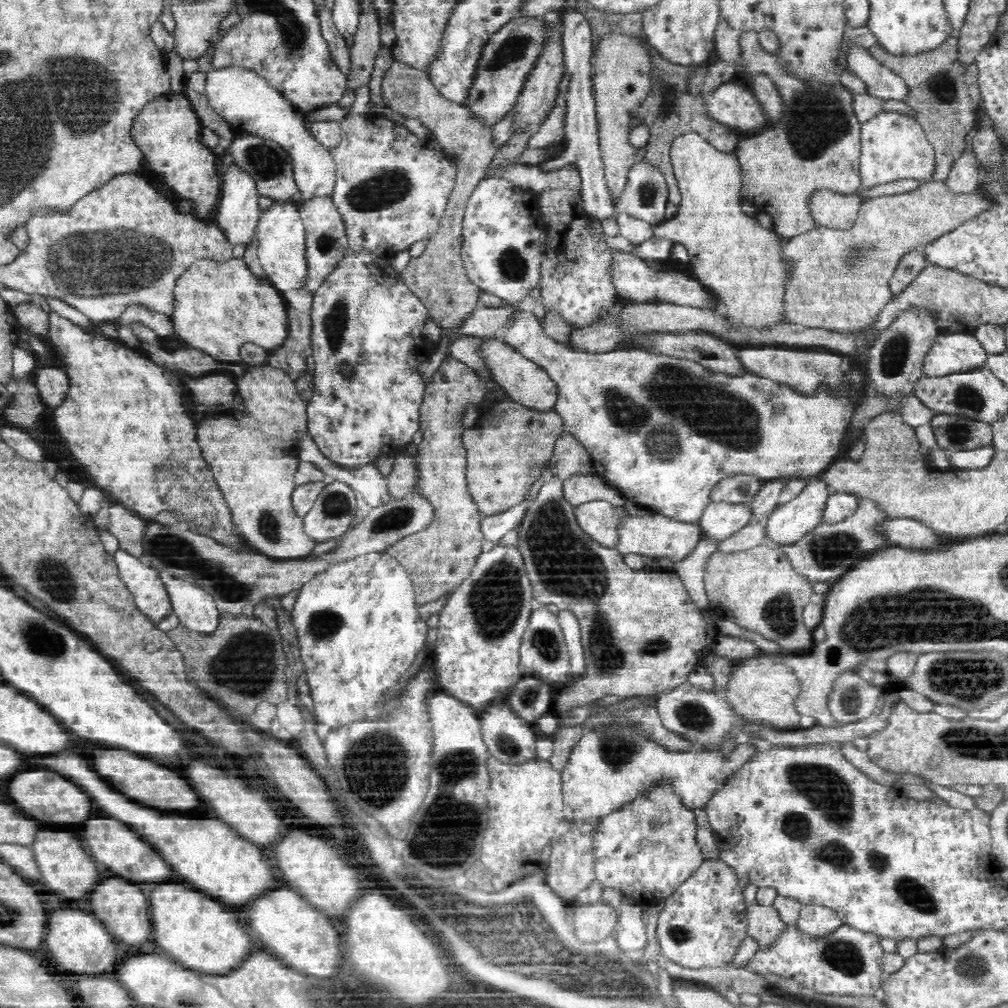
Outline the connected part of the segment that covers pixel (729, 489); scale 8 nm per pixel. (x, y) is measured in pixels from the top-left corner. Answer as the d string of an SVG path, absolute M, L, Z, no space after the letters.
M735 474L724 478L713 491L712 501L730 501L732 503L752 503L759 496L766 480L753 474Z

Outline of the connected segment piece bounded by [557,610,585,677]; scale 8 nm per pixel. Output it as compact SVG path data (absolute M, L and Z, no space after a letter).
M559 610L557 617L569 654L572 675L577 677L584 670L585 665L580 623L571 610Z

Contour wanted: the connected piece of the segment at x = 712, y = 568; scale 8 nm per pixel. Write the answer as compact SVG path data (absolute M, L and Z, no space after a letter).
M768 543L740 552L714 552L703 566L703 583L707 609L722 620L736 624L744 630L759 634L764 640L773 642L782 657L796 656L806 658L812 656L815 642L812 633L806 630L803 623L803 612L814 593L812 586L805 578L798 576L788 563L788 559L780 553L775 545Z

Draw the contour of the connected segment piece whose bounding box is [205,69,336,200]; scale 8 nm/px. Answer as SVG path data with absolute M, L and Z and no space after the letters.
M225 69L209 71L205 81L205 93L210 106L224 117L224 120L238 133L250 133L261 137L269 138L282 145L294 157L294 178L300 189L300 200L309 199L320 195L331 195L335 183L336 165L331 154L325 148L319 146L311 139L311 136L303 129L303 115L301 112L290 106L264 79L240 71L240 69Z

